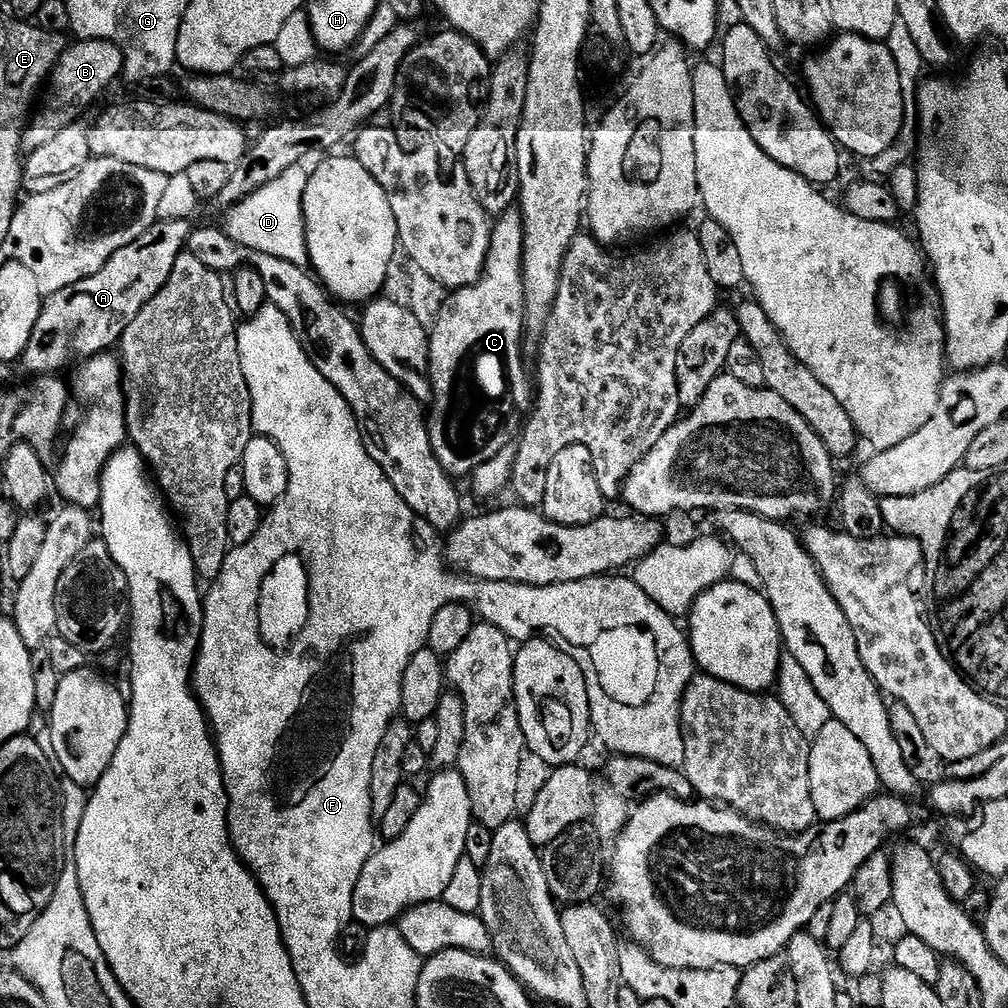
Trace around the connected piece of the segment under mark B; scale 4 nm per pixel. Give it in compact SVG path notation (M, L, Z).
M84 40L76 42L73 46L65 47L60 61L52 69L50 87L47 89L48 97L44 100L44 109L37 111L31 117L30 123L24 130L25 153L38 150L38 146L46 146L46 142L54 139L63 128L69 128L71 124L81 119L80 115L91 106L92 102L112 83L122 76L122 53L116 44L109 40Z

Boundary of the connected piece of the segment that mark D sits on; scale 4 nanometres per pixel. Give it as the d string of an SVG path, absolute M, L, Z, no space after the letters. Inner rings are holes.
M303 163L290 166L286 174L278 174L274 182L266 182L266 186L227 209L222 221L225 234L238 238L240 244L251 252L274 254L274 258L286 258L286 262L294 262L294 266L308 268L308 247L304 237L304 195L310 172L304 167Z

